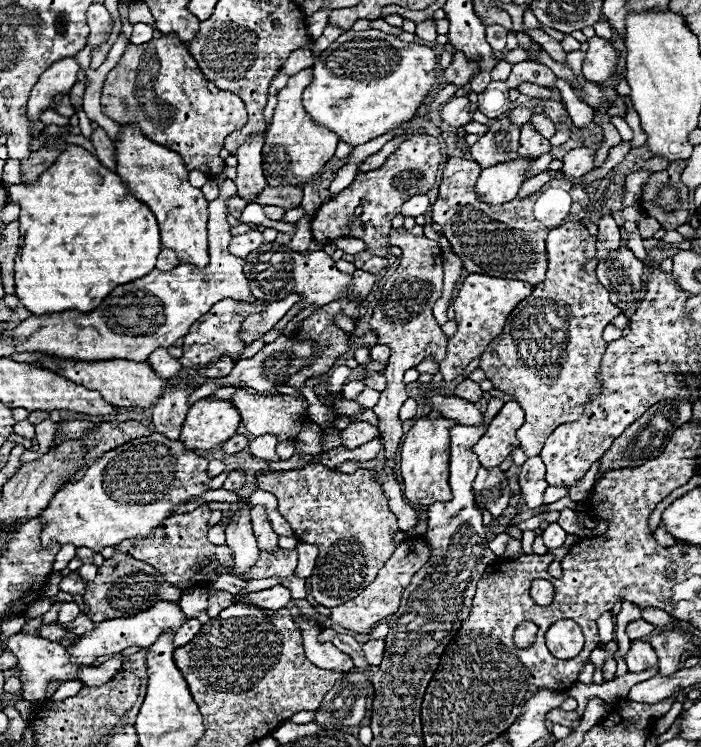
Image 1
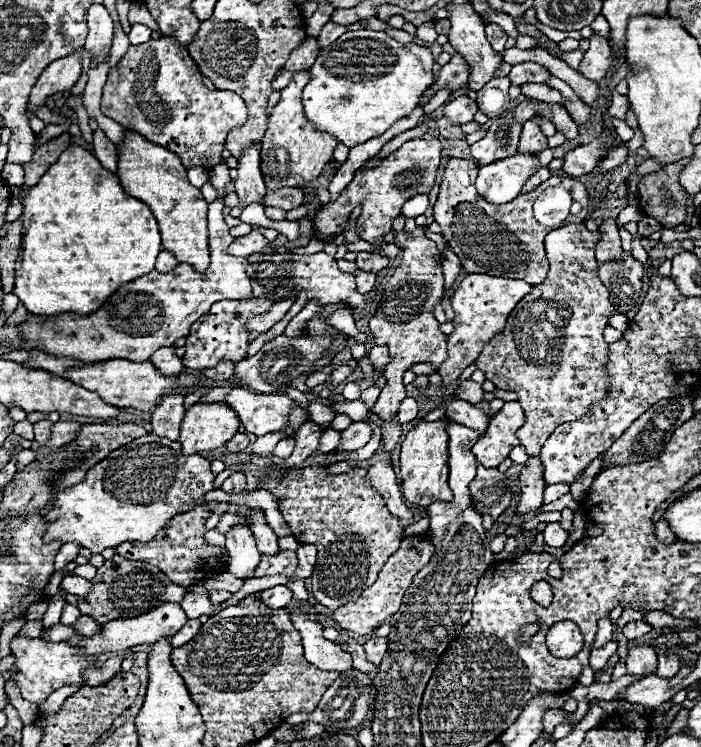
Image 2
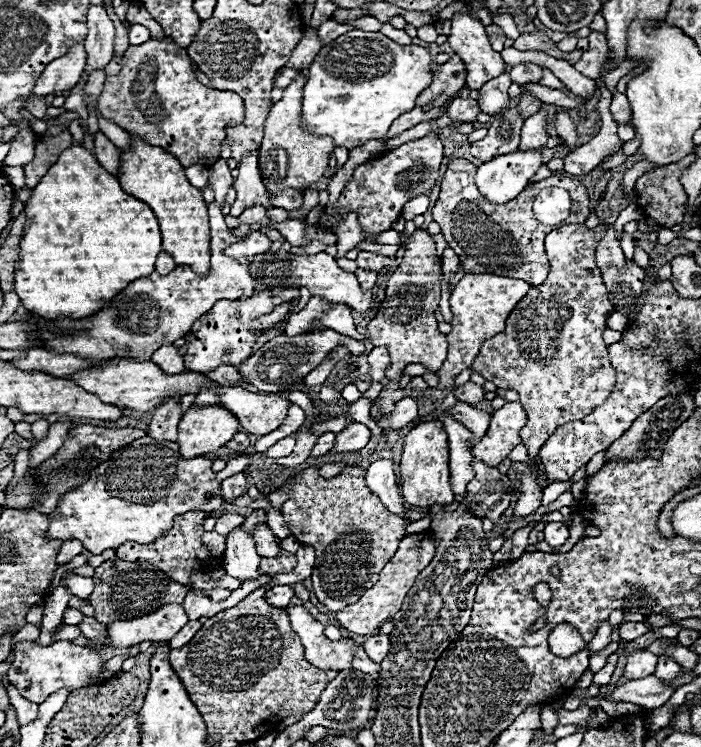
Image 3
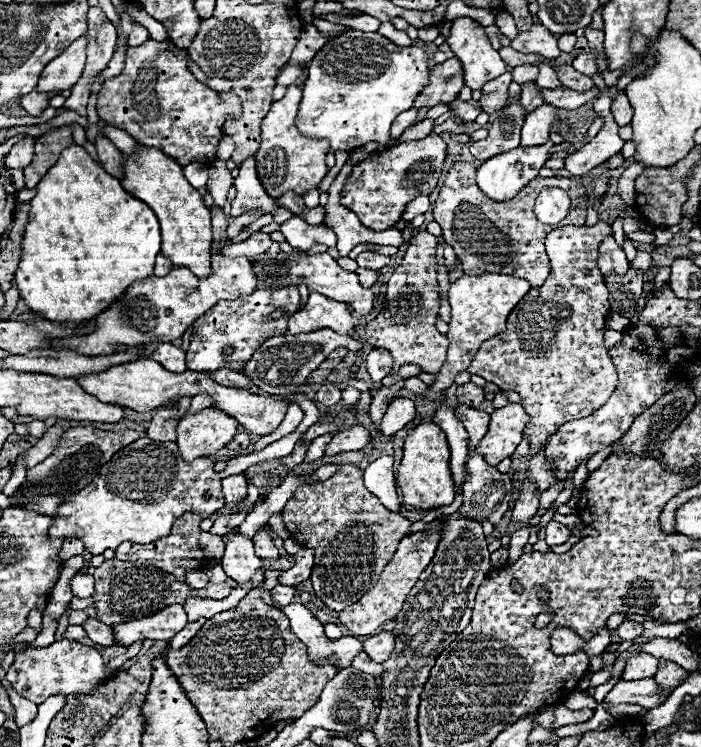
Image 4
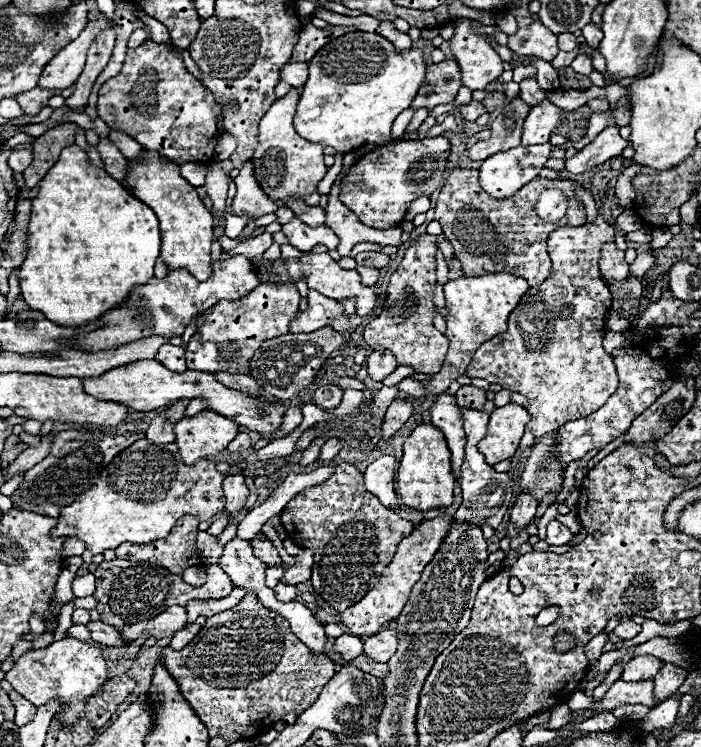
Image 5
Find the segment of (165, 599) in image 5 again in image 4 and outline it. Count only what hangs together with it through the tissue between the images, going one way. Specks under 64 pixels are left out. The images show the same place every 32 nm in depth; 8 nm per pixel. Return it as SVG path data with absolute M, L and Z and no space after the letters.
M106 560L102 566L96 568L94 580L96 580L96 590L92 594L94 608L96 608L96 618L104 624L118 624L118 622L128 622L128 620L138 620L144 616L150 616L170 604L184 604L188 596L202 596L202 598L212 598L212 600L222 600L230 594L230 588L224 586L226 574L220 568L220 564L214 564L208 570L210 576L210 586L194 590L184 582L174 580L174 576L168 576L168 572L162 572L156 566L150 564L130 564L124 560Z

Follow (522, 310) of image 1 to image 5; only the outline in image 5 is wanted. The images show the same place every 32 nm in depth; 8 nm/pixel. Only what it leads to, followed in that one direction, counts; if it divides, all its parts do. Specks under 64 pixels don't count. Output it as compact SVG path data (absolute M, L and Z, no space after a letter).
M600 214L594 224L556 228L546 240L552 274L542 286L522 296L508 318L508 330L486 340L466 370L470 378L484 378L526 396L526 410L532 416L526 428L534 432L534 438L596 412L616 392L616 366L602 348L604 320L612 302L598 270L600 248L612 238L614 228Z

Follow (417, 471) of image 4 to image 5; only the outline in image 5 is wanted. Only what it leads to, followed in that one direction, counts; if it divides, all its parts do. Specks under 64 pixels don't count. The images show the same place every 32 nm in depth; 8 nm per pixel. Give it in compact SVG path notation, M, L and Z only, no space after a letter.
M420 424L412 430L404 444L404 458L396 472L396 488L402 496L402 504L414 510L446 508L454 502L454 476L450 468L450 450L444 434L432 424Z

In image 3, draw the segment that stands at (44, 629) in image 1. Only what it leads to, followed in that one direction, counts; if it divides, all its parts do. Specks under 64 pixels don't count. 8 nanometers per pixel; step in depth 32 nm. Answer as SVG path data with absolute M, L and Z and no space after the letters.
M64 624L64 626L58 626L58 628L54 630L52 640L54 640L54 642L58 642L58 640L74 640L74 638L78 638L78 636L82 636L80 628L70 626L70 624Z

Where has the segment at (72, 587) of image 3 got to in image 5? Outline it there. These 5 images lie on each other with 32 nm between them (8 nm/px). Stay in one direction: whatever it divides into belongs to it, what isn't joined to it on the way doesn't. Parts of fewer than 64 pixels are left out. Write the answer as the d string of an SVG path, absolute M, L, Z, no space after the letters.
M94 574L76 576L72 580L72 590L74 590L74 596L80 596L80 598L92 596L94 594Z

